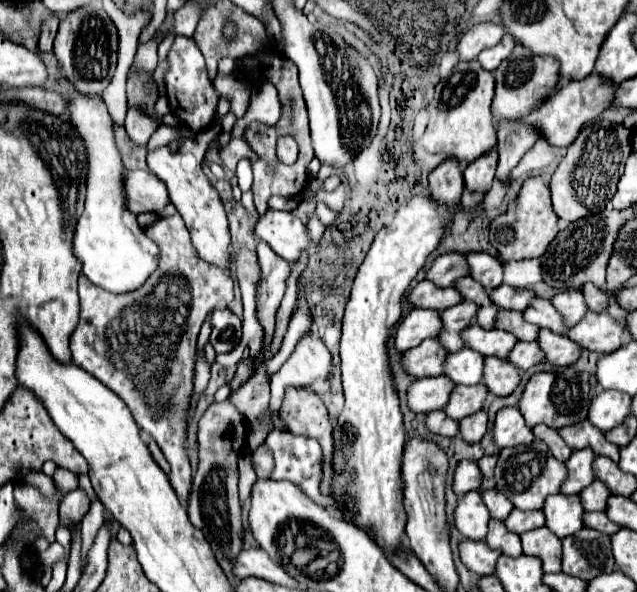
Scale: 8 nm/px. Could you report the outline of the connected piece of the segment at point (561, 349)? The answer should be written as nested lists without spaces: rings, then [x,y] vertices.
[[[540,329],[538,343],[544,349],[546,359],[560,367],[568,367],[568,365],[576,363],[582,353],[582,349],[580,349],[580,345],[576,345],[576,341],[572,341],[570,337],[564,337],[564,335],[556,335],[548,329]]]

